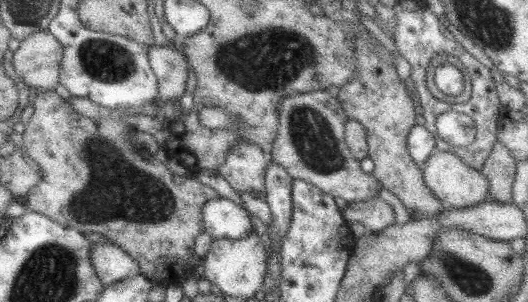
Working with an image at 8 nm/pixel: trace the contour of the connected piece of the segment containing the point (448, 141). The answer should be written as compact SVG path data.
M447 110L435 118L438 141L442 145L468 148L475 140L475 127L472 120L464 114Z

